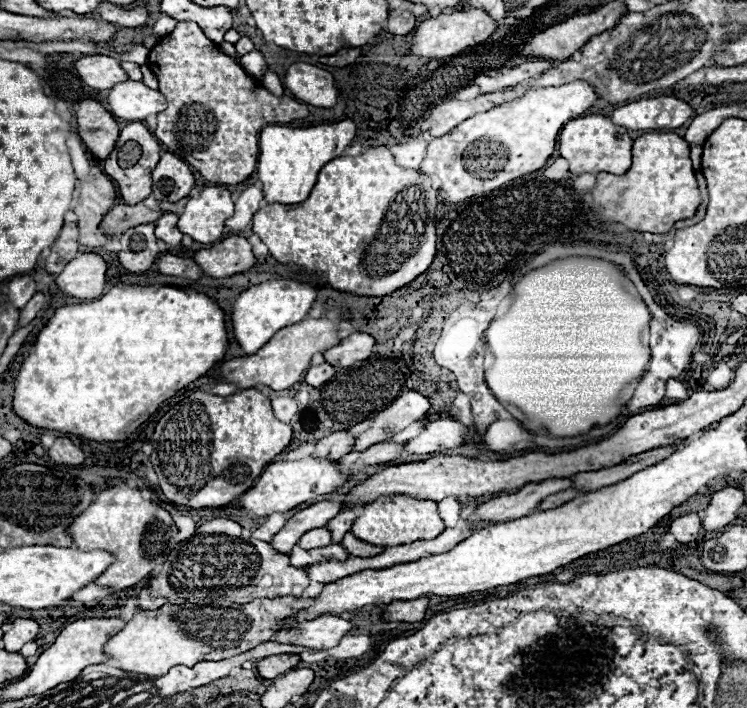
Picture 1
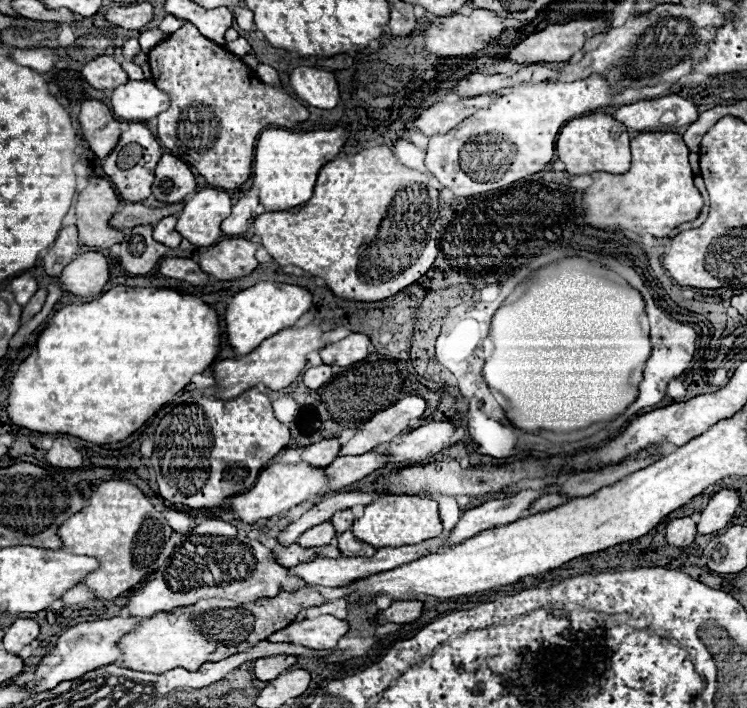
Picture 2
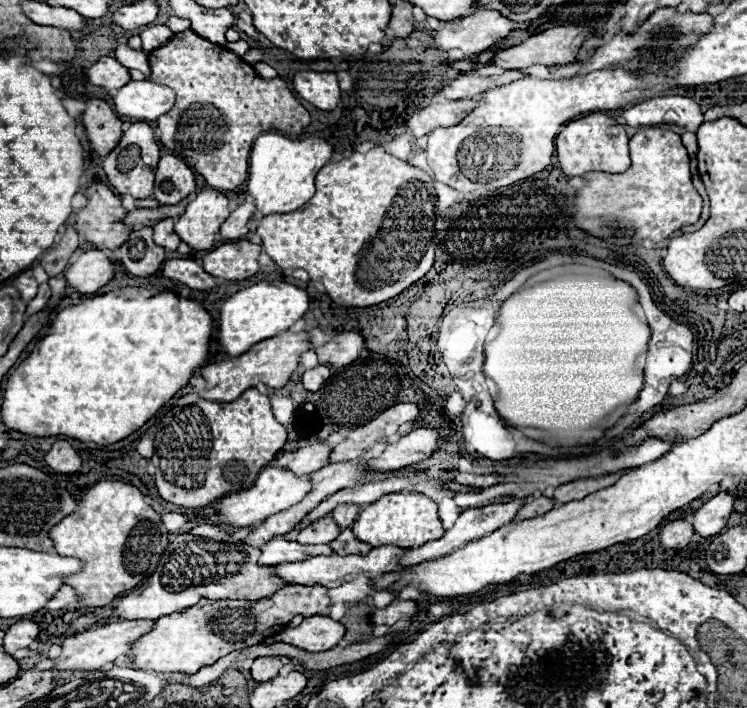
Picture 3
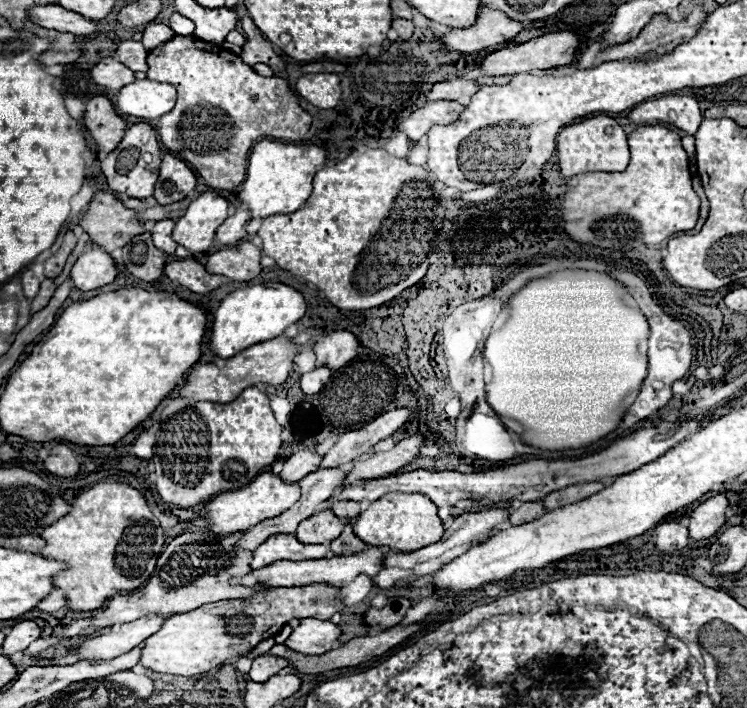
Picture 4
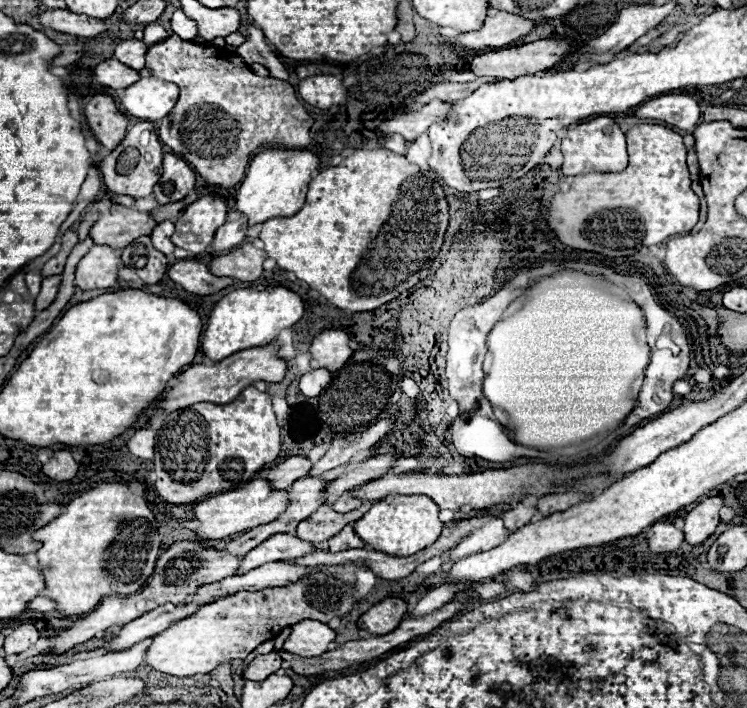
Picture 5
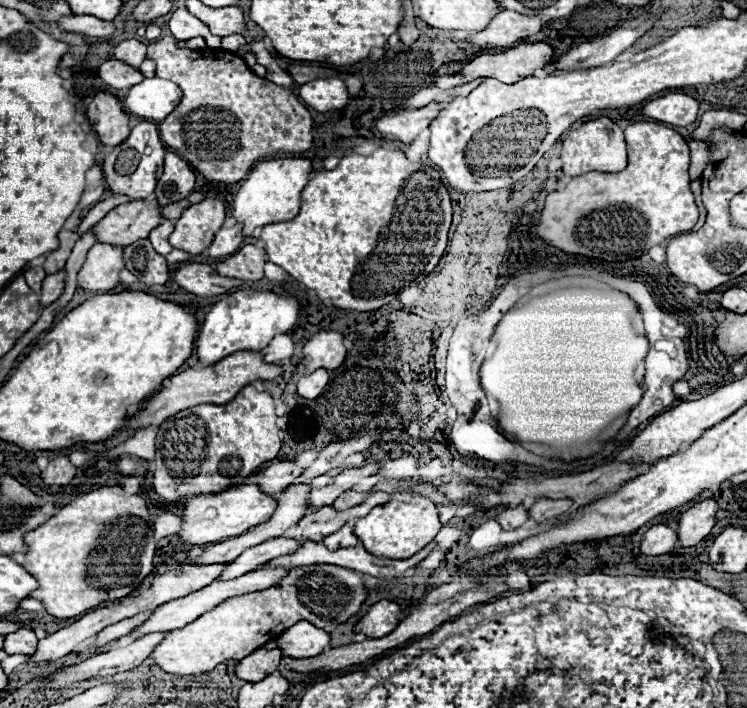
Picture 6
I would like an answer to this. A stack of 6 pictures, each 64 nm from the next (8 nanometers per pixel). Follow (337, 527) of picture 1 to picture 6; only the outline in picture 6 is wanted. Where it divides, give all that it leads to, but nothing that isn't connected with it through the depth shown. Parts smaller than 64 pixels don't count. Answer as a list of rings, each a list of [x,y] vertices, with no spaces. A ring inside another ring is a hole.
[[[348,490],[348,492],[344,492],[334,504],[332,504],[332,508],[336,508],[336,510],[348,510],[348,508],[354,508],[356,504],[360,504],[360,500],[364,500],[366,496],[362,494],[362,492],[354,492],[354,490]]]

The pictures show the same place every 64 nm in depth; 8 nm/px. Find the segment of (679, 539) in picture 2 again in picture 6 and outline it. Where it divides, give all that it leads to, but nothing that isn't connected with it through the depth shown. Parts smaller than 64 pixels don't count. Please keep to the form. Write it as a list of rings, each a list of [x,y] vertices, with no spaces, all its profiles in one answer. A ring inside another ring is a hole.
[[[656,524],[652,526],[642,540],[642,554],[650,554],[650,556],[660,556],[660,554],[668,554],[674,550],[678,542],[678,532],[668,528],[666,524]]]

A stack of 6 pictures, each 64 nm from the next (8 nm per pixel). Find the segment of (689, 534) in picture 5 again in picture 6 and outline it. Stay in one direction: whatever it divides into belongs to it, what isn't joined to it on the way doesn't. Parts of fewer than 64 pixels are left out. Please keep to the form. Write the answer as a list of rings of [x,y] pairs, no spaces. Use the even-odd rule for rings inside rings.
[[[714,498],[694,504],[690,510],[686,510],[680,516],[680,528],[678,528],[678,540],[682,546],[696,546],[702,542],[716,524],[716,512],[718,502]]]

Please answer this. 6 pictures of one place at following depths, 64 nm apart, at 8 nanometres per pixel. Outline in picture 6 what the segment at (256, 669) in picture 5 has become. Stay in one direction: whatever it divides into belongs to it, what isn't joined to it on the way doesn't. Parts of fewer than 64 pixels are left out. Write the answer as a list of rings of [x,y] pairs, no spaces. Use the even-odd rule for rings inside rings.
[[[258,648],[256,652],[240,660],[240,664],[236,666],[236,676],[246,682],[260,682],[266,676],[270,676],[274,670],[278,670],[280,660],[282,660],[282,652],[278,648],[274,650]]]

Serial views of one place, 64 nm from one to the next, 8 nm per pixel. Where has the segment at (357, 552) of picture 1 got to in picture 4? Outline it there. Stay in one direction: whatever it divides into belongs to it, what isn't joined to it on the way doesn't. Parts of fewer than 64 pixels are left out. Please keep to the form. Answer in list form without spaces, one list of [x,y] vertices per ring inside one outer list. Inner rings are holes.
[[[350,524],[344,528],[344,532],[342,532],[336,540],[330,542],[330,550],[332,550],[334,554],[338,554],[338,556],[344,556],[344,554],[348,554],[348,552],[362,552],[362,550],[366,550],[366,548],[368,548],[368,546],[354,536]]]

